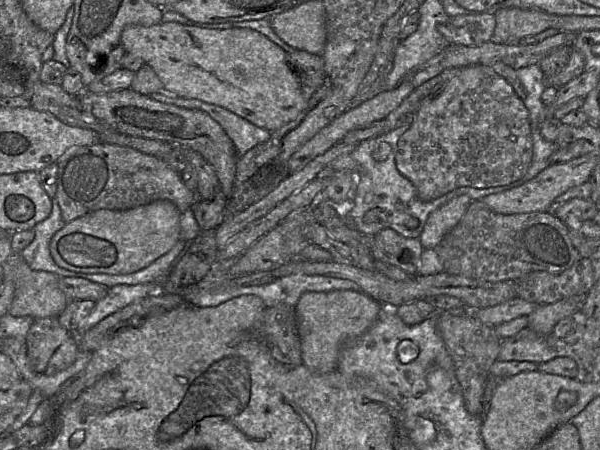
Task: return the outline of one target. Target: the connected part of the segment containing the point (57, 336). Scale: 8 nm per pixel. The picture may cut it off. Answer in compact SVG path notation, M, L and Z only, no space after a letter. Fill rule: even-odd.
M54 318L33 320L26 334L25 343L29 368L32 372L40 374L40 376L54 375L56 372L70 366L77 354L75 337L71 336L71 332L65 332L59 328ZM50 360L53 360L58 366L52 368L47 366L46 362Z

